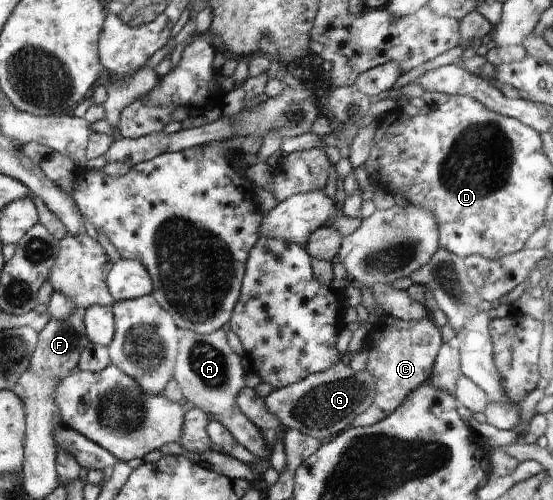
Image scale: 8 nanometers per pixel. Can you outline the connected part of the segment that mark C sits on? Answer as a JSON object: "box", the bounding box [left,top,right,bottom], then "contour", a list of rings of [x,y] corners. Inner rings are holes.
{"box":[353,312,443,427],"contour":[[[384,312],[373,323],[363,349],[367,352],[366,370],[373,376],[375,392],[371,405],[353,420],[354,427],[369,427],[396,410],[420,385],[428,382],[443,340],[432,317],[403,321]]]}

